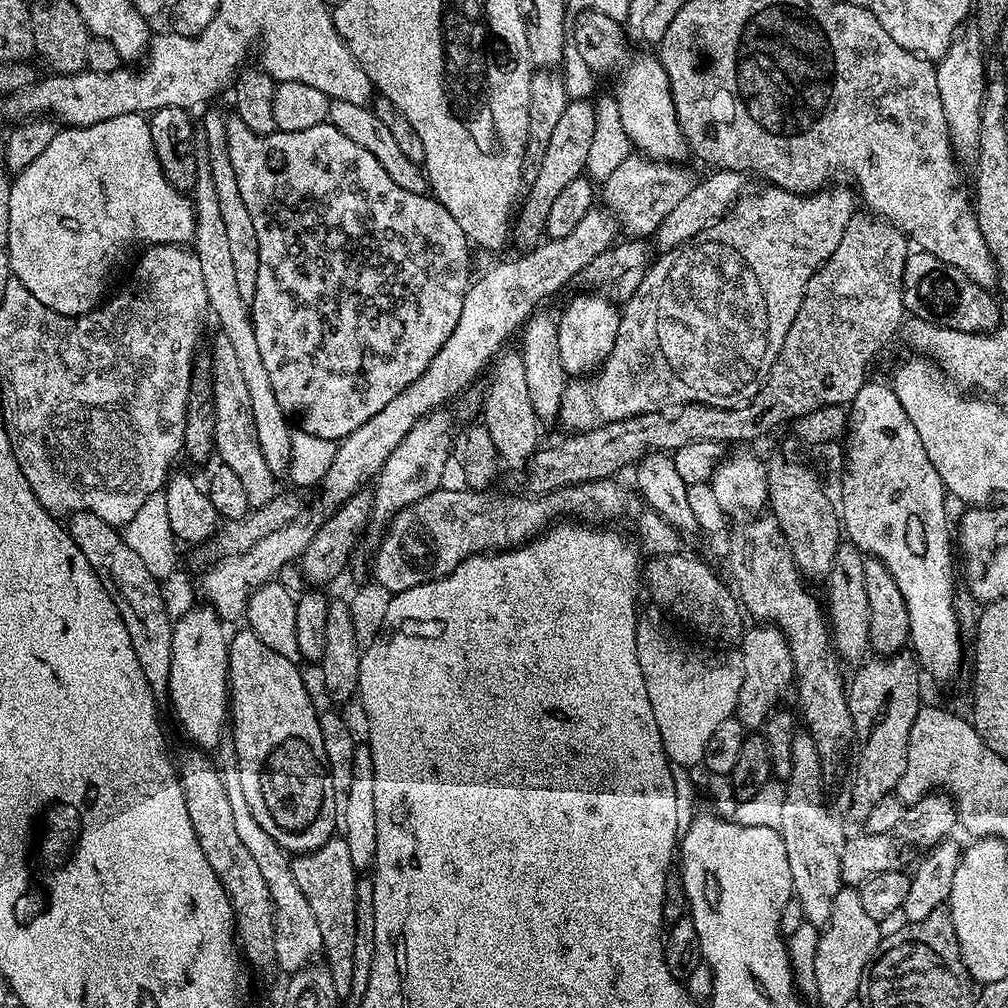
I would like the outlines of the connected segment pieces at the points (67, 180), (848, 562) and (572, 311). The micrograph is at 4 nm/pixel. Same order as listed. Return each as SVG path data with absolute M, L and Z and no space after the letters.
M126 114L118 118L110 118L106 122L98 122L91 124L85 128L65 127L63 130L57 131L54 142L50 142L50 146L46 146L46 150L42 150L42 154L38 154L38 158L34 158L34 162L30 162L30 166L26 166L26 170L22 170L11 181L12 189L10 190L10 266L12 267L12 275L15 279L22 282L22 286L26 286L26 290L30 290L30 294L34 294L34 298L38 298L38 302L42 302L42 306L46 306L50 310L54 310L63 316L84 316L91 312L93 308L101 303L100 295L104 292L104 287L108 284L108 275L112 272L112 263L120 256L120 251L127 244L136 244L139 240L148 240L149 245L153 244L178 244L187 245L196 235L196 210L191 199L188 200L181 189L176 188L166 178L166 174L160 169L160 163L156 157L154 150L154 142L150 134L150 123L143 115Z
M842 542L834 554L832 569L826 577L828 583L826 620L830 625L830 644L835 655L841 661L844 659L852 670L865 663L870 652L870 602L866 599L865 559L865 553L861 552L855 544Z
M586 294L576 296L558 316L558 354L569 377L580 376L583 372L591 373L614 350L614 342L620 325L620 312L617 305L604 294Z

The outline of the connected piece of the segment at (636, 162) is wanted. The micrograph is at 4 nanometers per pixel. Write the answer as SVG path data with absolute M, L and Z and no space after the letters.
M625 155L622 163L602 181L603 207L614 217L619 231L628 238L648 238L657 232L661 222L690 194L694 177L676 162L649 160L643 155Z

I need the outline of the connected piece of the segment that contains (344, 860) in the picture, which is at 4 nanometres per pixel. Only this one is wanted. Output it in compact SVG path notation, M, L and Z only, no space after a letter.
M343 838L327 840L318 852L306 852L291 861L294 882L306 894L306 902L310 902L310 910L314 910L314 918L318 922L318 931L322 933L322 953L330 974L334 978L334 990L342 998L352 993L354 986L354 938L356 934L356 882L358 873L354 862L350 862L350 849Z

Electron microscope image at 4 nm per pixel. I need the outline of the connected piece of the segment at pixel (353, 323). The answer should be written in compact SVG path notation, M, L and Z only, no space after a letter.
M232 114L226 119L226 146L230 154L230 166L234 166L234 174L238 178L238 190L242 190L242 202L246 202L246 210L250 210L250 219L254 222L254 234L258 234L258 282L250 301L250 319L254 326L254 338L258 338L258 354L262 354L262 363L266 366L266 374L270 374L270 386L274 390L274 398L278 398L285 413L292 415L293 412L300 419L299 427L303 431L314 434L318 438L339 442L354 430L358 430L358 426L362 426L362 422L374 418L374 414L378 414L378 410L382 410L382 406L394 402L394 398L398 398L398 394L402 394L402 390L406 390L406 386L410 386L430 366L431 359L438 354L438 350L443 348L443 343L450 338L450 334L454 333L459 314L462 313L464 296L470 285L470 277L468 278L470 241L465 236L462 226L458 226L458 222L454 222L452 215L435 198L428 194L419 196L410 190L402 190L402 186L398 186L398 182L394 182L394 178L390 178L390 174L386 174L386 170L382 170L382 166L378 162L378 158L374 158L374 154L369 154L366 150L362 150L362 146L350 142L350 138L346 138L346 134L342 134L342 130L338 130L327 122L318 126L310 126L310 130L298 130L297 132L277 130L268 136L259 136L248 129L246 122L242 122L240 116Z

